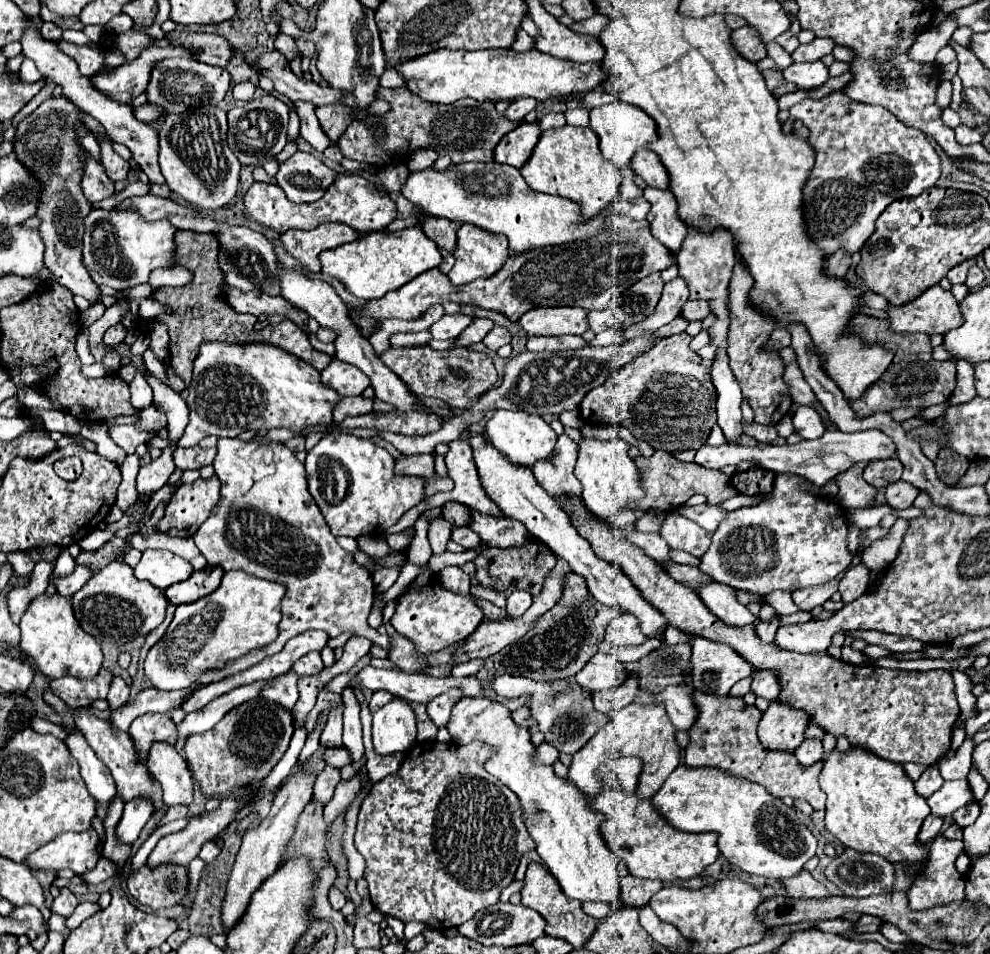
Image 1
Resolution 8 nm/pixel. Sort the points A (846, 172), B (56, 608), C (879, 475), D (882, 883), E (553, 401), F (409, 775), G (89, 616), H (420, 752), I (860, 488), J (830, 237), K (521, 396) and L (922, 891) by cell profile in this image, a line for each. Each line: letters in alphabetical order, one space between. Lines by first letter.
A J
B
C
D
E K
F H
G
I
L

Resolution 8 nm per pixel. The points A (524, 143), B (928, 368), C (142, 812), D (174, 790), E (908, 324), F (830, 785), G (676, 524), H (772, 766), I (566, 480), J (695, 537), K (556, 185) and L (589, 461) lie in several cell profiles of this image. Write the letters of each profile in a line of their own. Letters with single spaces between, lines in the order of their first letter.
A
B
C
D
E
F
G J
H
I
K
L

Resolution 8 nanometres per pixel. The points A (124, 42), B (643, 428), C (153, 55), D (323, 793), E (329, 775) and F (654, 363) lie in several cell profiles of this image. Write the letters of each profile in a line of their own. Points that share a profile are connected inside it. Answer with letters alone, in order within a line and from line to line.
A
B F
C
D E

